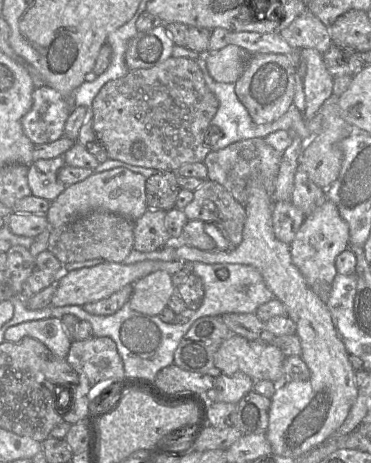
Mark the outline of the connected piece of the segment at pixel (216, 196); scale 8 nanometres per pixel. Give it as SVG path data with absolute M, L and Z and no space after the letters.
M209 179L193 193L192 201L182 210L188 220L217 221L223 225L231 243L239 245L246 221L245 207L225 187Z

